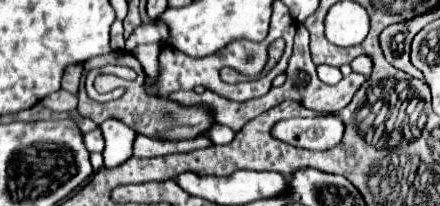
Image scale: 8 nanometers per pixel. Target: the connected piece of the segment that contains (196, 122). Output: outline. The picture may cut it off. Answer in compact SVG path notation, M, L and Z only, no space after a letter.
M122 52L122 64L128 64L128 67L135 70L138 78L134 82L126 82L126 94L118 100L112 100L108 104L100 104L100 102L94 102L86 96L84 92L84 84L80 84L80 90L78 90L78 112L90 120L94 120L98 126L108 120L108 118L116 118L116 120L122 120L126 122L126 126L130 126L136 134L144 134L144 136L150 136L150 138L162 138L162 140L184 140L184 138L196 138L200 136L204 130L208 130L212 126L210 122L210 116L208 112L202 108L202 106L194 106L194 108L186 108L186 106L180 106L176 102L170 102L168 98L160 100L160 98L154 98L154 96L148 96L142 88L144 84L144 70L140 66L140 62L132 56L132 54L126 54Z

